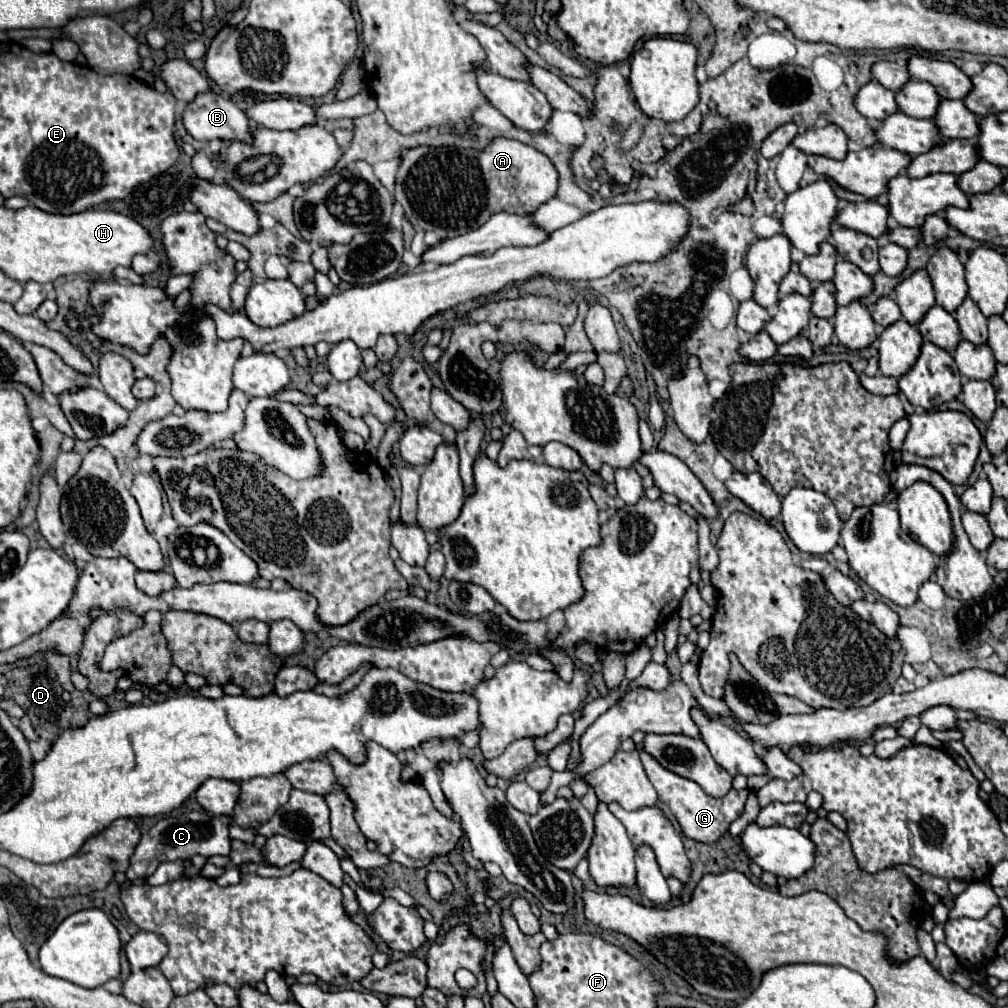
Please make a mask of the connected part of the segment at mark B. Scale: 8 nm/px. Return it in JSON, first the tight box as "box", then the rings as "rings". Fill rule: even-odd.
{"box":[182,91,252,143],"rings":[[[212,91],[196,95],[194,101],[186,105],[182,121],[186,131],[200,141],[238,139],[252,143],[252,121],[246,113],[230,97],[216,95]]]}

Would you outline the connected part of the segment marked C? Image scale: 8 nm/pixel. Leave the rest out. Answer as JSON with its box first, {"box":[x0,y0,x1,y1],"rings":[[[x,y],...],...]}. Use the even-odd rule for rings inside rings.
{"box":[132,811,232,875],"rings":[[[190,811],[182,815],[170,815],[160,819],[146,835],[142,835],[134,855],[132,863],[138,861],[150,861],[146,875],[152,875],[156,867],[164,861],[176,861],[176,859],[190,859],[194,855],[230,855],[232,839],[228,837],[228,825],[220,821],[220,817],[204,813],[204,811]]]}

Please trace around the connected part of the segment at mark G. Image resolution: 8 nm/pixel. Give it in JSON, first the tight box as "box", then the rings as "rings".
{"box":[638,749,748,843],"rings":[[[638,749],[640,753],[640,759],[642,759],[642,765],[644,765],[644,771],[648,775],[648,779],[652,781],[660,801],[664,801],[668,805],[668,809],[672,811],[672,815],[678,819],[682,831],[686,833],[686,837],[690,839],[696,839],[696,841],[704,841],[704,843],[712,843],[716,839],[720,839],[724,835],[724,831],[728,831],[730,823],[736,821],[742,811],[744,811],[744,803],[746,803],[746,797],[748,797],[748,789],[742,789],[742,791],[736,791],[736,789],[730,789],[728,795],[716,799],[716,797],[710,797],[706,795],[698,783],[690,781],[690,779],[684,779],[680,775],[674,775],[672,771],[666,771],[666,767],[662,767],[650,753],[646,753],[644,749]]]}

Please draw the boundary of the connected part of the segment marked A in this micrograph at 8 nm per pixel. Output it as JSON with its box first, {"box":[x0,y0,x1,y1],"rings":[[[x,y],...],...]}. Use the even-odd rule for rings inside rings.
{"box":[394,137,558,239],"rings":[[[494,137],[484,149],[464,149],[464,147],[428,147],[420,145],[410,151],[402,151],[400,167],[396,173],[394,199],[404,207],[406,219],[424,231],[434,231],[442,239],[468,233],[482,227],[492,213],[506,211],[514,215],[528,215],[538,205],[554,197],[558,187],[558,173],[552,161],[530,145],[516,139]]]}

